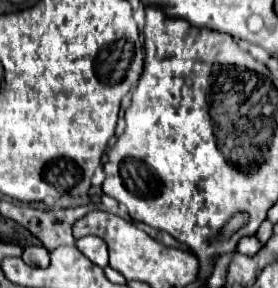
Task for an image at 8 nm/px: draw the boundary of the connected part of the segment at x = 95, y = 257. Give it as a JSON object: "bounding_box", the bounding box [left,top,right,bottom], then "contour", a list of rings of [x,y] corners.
{"bounding_box":[77,236,109,268],"contour":[[[83,236],[77,240],[77,248],[97,266],[105,268],[109,258],[107,258],[107,244],[103,244],[101,238],[97,236]]]}

